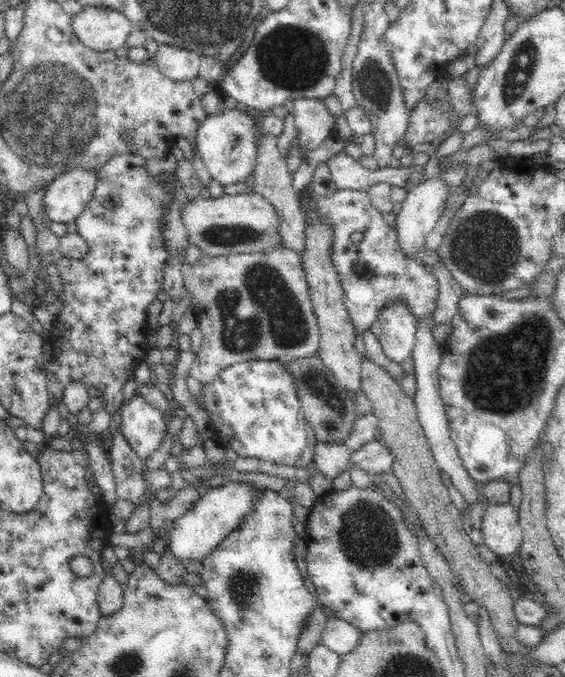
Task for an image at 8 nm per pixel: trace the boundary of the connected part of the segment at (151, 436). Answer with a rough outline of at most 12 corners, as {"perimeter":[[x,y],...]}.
{"perimeter":[[145,398],[120,405],[121,433],[142,461],[160,448],[168,420]]}

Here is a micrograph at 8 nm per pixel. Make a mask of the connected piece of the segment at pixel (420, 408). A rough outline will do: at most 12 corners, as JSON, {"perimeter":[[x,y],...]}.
{"perimeter":[[433,314],[418,318],[413,400],[439,469],[468,504],[482,492],[450,439]]}

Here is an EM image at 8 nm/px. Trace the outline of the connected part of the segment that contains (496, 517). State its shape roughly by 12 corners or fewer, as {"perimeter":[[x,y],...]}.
{"perimeter":[[483,507],[481,534],[504,564],[519,552],[519,511]]}

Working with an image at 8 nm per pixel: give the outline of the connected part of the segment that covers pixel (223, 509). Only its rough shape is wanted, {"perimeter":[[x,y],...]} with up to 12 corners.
{"perimeter":[[254,486],[209,488],[173,521],[168,553],[202,562],[252,510]]}

